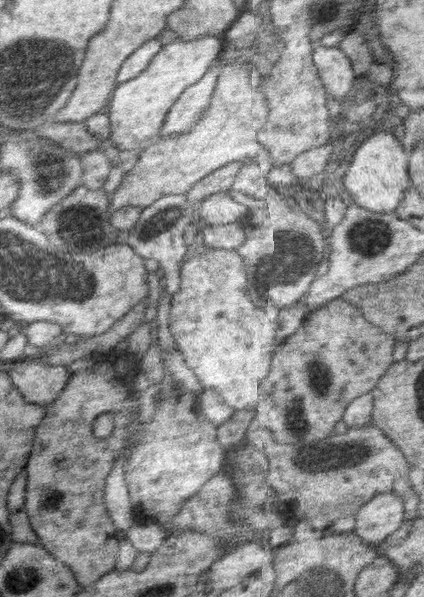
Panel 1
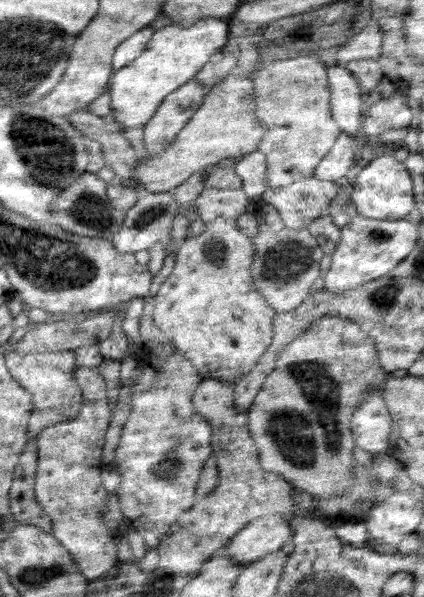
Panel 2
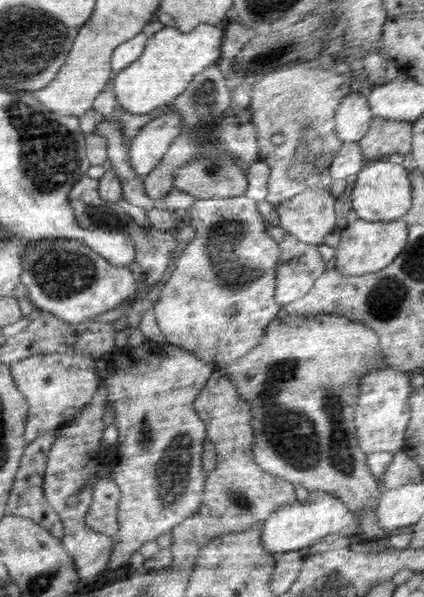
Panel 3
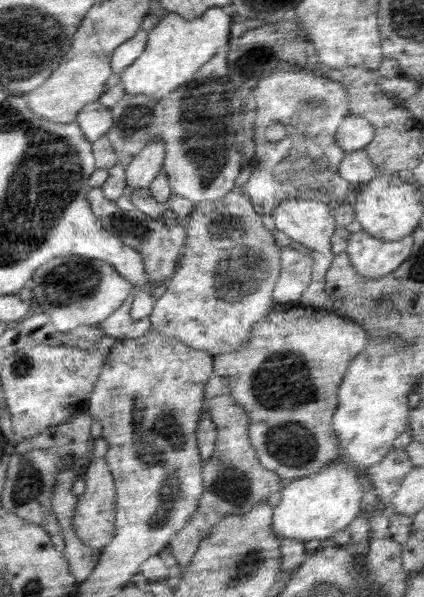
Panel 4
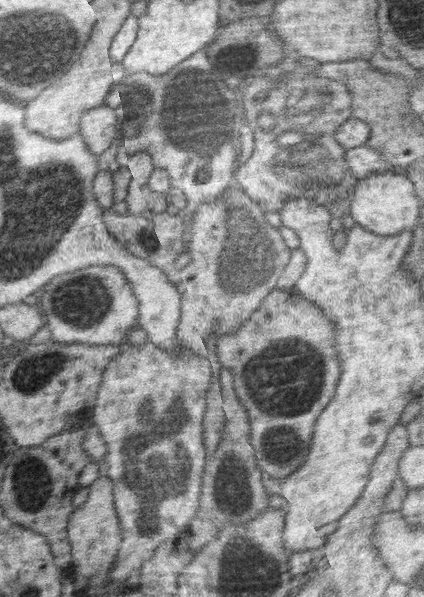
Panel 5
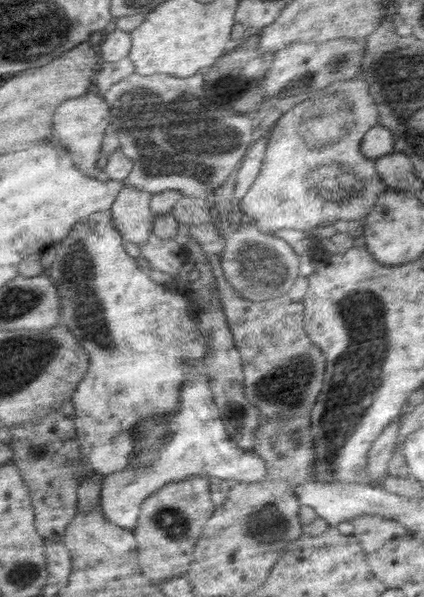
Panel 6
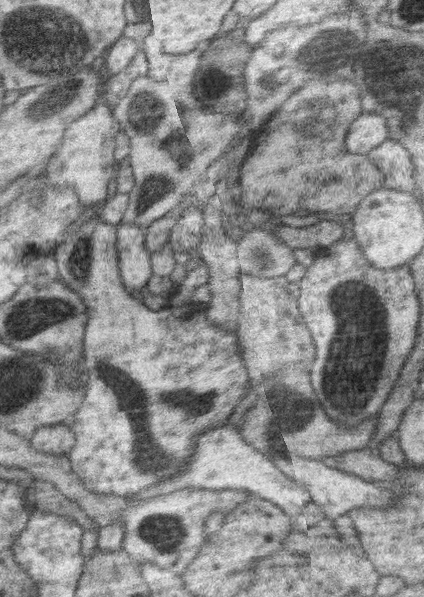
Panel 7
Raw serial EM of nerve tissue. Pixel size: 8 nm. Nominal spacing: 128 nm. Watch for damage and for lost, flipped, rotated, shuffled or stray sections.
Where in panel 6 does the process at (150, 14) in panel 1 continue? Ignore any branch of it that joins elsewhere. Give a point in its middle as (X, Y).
(19, 115)

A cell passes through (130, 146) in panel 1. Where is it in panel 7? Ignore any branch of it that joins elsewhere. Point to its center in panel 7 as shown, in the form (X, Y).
(186, 10)

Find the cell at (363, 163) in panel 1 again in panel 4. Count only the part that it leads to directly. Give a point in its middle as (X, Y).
(389, 208)

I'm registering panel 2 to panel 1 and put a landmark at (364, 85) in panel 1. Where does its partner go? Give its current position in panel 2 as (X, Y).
(371, 102)

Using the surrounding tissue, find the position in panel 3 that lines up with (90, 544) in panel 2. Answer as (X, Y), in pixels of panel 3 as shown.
(92, 539)

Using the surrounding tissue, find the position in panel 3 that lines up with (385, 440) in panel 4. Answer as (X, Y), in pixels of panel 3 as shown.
(393, 440)

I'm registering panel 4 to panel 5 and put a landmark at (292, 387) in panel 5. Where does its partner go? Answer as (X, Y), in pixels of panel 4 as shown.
(295, 388)

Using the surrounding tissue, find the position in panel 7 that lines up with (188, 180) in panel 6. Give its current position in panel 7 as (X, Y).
(182, 202)

